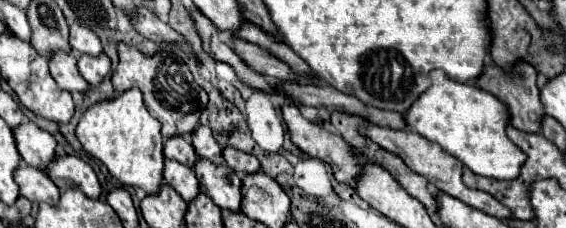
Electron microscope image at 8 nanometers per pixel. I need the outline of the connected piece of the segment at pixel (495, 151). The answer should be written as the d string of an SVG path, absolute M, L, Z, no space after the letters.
M432 71L430 79L430 89L420 95L420 99L406 113L408 127L458 157L476 175L516 179L526 155L506 135L506 125L510 121L506 105L476 85L450 79L444 71Z

